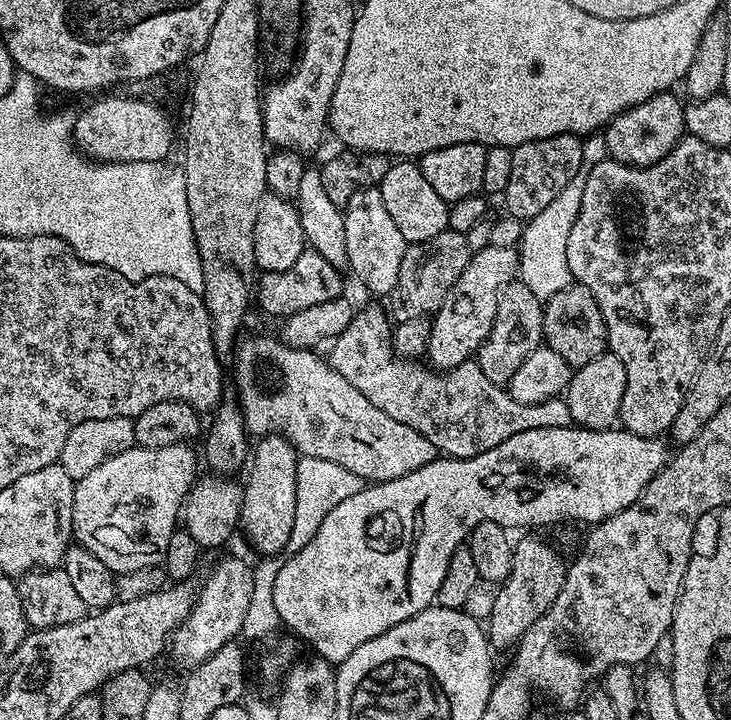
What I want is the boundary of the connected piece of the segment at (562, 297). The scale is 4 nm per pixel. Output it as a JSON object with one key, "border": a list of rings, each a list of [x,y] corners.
{"border":[[[575,282],[568,284],[558,294],[547,297],[543,301],[544,327],[543,343],[554,354],[562,354],[566,362],[578,369],[586,362],[594,362],[602,353],[609,351],[608,331],[602,318],[602,310],[598,310],[598,302],[594,302],[594,294],[586,286]]]}

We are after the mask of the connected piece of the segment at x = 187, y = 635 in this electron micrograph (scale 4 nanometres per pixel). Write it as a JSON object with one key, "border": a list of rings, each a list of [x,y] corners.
{"border":[[[228,556],[218,561],[212,573],[205,578],[204,585],[199,585],[196,605],[173,632],[170,641],[170,653],[184,670],[191,670],[206,662],[214,650],[222,650],[224,644],[233,643],[243,633],[250,594],[254,594],[252,570],[251,563],[247,564],[236,556]]]}

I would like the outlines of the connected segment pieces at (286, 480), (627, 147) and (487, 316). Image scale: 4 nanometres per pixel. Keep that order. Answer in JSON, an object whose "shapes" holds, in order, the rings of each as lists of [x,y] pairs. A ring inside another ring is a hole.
{"shapes":[[[[269,434],[267,436],[261,437],[253,447],[250,461],[248,464],[248,476],[247,478],[244,478],[243,483],[243,502],[242,506],[240,507],[240,522],[239,522],[239,529],[242,534],[244,534],[245,538],[248,540],[249,544],[258,552],[260,552],[259,555],[265,556],[265,557],[273,557],[281,555],[280,552],[283,550],[285,551],[288,548],[288,542],[290,540],[290,533],[293,530],[294,526],[294,515],[295,515],[295,507],[297,506],[297,462],[299,460],[299,455],[294,447],[292,447],[292,444],[289,443],[287,440],[284,439],[283,436],[277,436],[275,434]]],[[[675,91],[655,92],[646,102],[620,112],[606,127],[602,135],[608,155],[623,164],[633,164],[635,168],[645,168],[670,154],[677,142],[684,139],[685,101],[676,97]]],[[[489,246],[480,252],[473,252],[466,270],[454,282],[446,294],[442,306],[431,317],[432,333],[428,339],[426,360],[433,369],[456,368],[462,362],[473,359],[479,353],[484,339],[494,326],[494,310],[498,306],[498,294],[502,286],[518,276],[518,252],[516,248]]]]}

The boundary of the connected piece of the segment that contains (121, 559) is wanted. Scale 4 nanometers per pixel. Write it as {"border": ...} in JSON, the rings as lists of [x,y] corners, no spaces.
{"border":[[[188,442],[162,446],[161,449],[134,446],[130,450],[122,450],[122,454],[106,458],[102,466],[94,466],[90,474],[75,481],[72,503],[72,535],[75,543],[90,550],[94,558],[102,558],[102,562],[106,562],[114,574],[159,565],[170,538],[178,531],[184,499],[198,479],[198,452],[191,446]]]}

